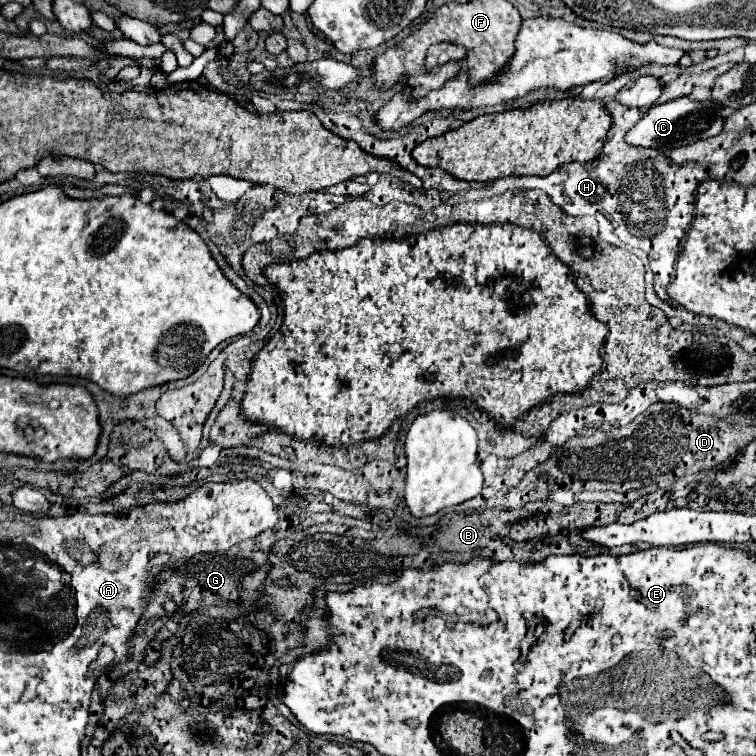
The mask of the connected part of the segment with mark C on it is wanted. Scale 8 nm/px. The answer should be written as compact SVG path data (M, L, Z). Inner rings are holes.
M683 96L661 106L651 106L647 114L625 134L625 142L651 150L671 150L693 144L703 138L717 136L721 130L723 130L723 116L715 112L715 104L703 106L701 102L693 102Z

